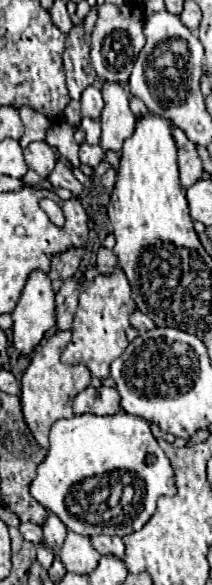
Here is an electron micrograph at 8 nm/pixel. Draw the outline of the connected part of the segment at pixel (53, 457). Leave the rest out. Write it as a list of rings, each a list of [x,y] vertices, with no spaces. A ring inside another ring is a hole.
[[[118,412],[112,416],[92,416],[82,414],[74,416],[70,420],[58,420],[50,430],[50,448],[44,462],[38,466],[36,478],[30,484],[30,494],[50,512],[56,512],[68,530],[84,536],[94,534],[130,534],[138,530],[156,510],[156,500],[160,496],[174,496],[176,484],[174,484],[174,470],[164,454],[164,450],[158,446],[156,438],[150,432],[150,422],[126,412]],[[112,470],[126,470],[132,472],[132,476],[138,478],[138,482],[132,486],[140,486],[142,482],[142,496],[146,496],[146,508],[128,508],[120,510],[120,526],[114,526],[112,520],[106,520],[106,514],[88,514],[80,506],[72,506],[66,502],[70,490],[74,484],[82,482],[86,478],[102,476]]]

